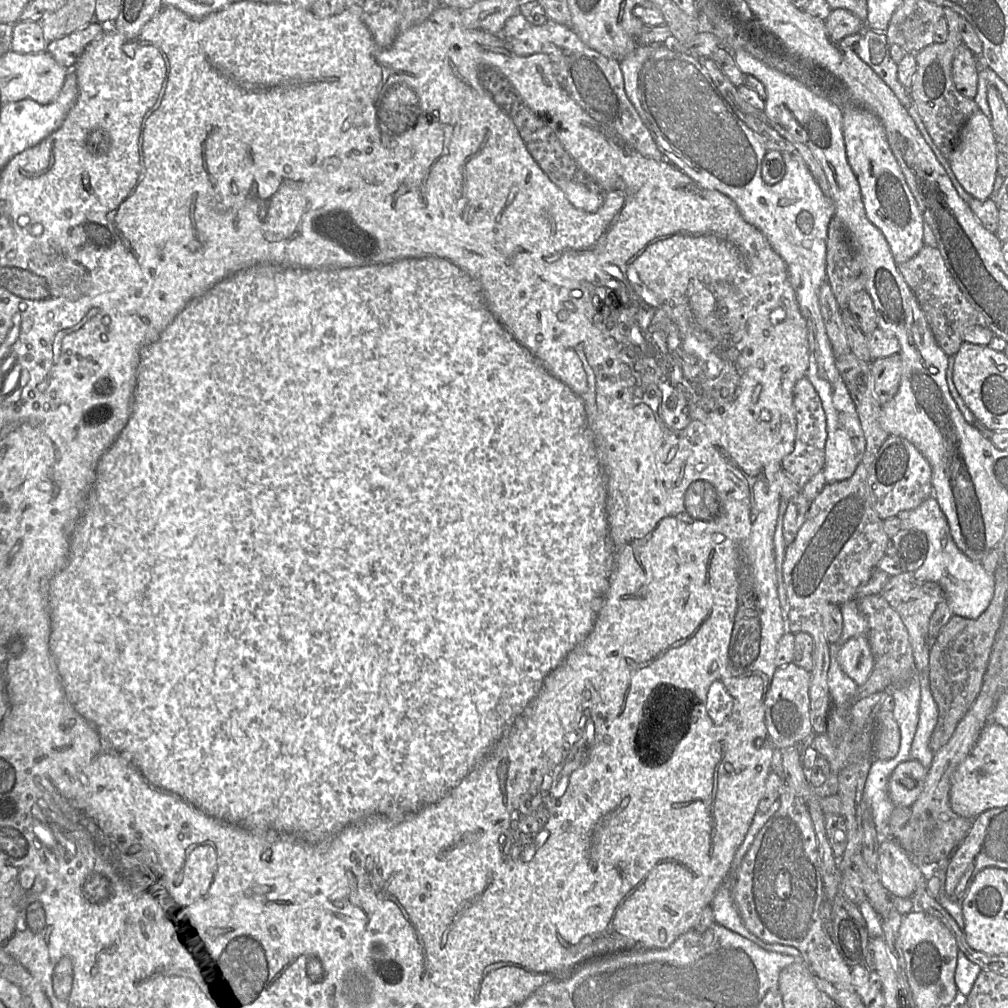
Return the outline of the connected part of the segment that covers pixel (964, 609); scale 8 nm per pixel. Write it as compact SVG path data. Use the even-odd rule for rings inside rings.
M932 494L917 508L898 513L901 529L918 529L925 533L928 551L923 564L913 572L916 579L938 583L945 592L945 600L955 616L978 618L988 607L994 594L994 574L985 571L979 562L969 559L955 544L947 518Z

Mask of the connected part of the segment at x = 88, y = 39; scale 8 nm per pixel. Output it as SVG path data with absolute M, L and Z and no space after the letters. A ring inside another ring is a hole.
M94 20L85 27L60 39L47 43L47 51L61 66L71 68L78 61L87 46L99 38L109 25Z

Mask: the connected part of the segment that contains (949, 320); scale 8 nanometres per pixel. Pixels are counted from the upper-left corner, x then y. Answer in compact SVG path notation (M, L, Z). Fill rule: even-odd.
M923 245L914 257L897 267L917 298L937 344L948 356L958 352L967 327L985 326L983 316L965 298L937 247Z

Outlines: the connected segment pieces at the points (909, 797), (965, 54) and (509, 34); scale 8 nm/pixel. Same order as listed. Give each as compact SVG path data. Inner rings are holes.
M908 759L892 772L888 795L894 806L911 807L921 794L928 770L917 760Z
M961 44L952 61L952 78L956 89L965 97L974 99L977 93L980 66L971 50Z
M516 13L506 21L500 35L511 51L518 56L546 54L552 62L554 73L562 88L585 112L613 130L641 155L657 161L668 161L659 151L652 134L626 95L618 60L589 48L571 28L550 19L543 25L535 26L522 14Z

